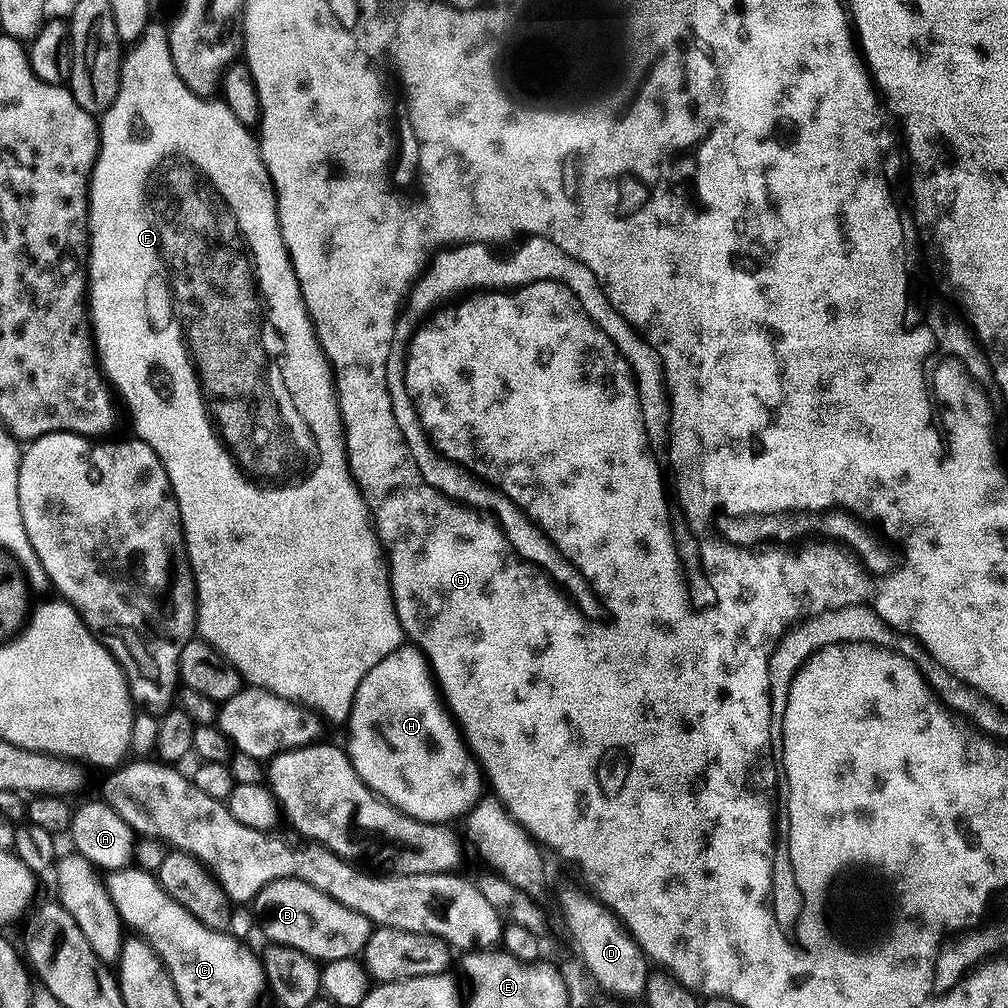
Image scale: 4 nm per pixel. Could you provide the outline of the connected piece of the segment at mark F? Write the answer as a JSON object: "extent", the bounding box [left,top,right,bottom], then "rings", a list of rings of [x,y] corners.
{"extent":[86,22,406,725],"rings":[[[156,22],[149,23],[140,41],[127,49],[124,62],[120,65],[118,98],[114,98],[112,105],[99,117],[98,127],[100,130],[100,157],[96,160],[92,171],[92,183],[88,190],[90,247],[88,250],[88,294],[86,300],[90,309],[90,323],[94,333],[96,355],[109,385],[115,389],[121,401],[124,399],[128,403],[128,412],[132,415],[133,426],[136,427],[135,435],[146,441],[159,454],[162,466],[172,483],[180,511],[180,521],[184,527],[184,545],[188,551],[188,565],[192,567],[192,576],[196,579],[196,626],[199,639],[205,640],[210,646],[218,649],[228,660],[228,663],[240,671],[241,677],[251,687],[265,688],[267,692],[273,692],[287,700],[295,700],[297,704],[302,704],[321,714],[326,720],[328,718],[336,724],[343,725],[350,714],[354,694],[358,690],[362,678],[366,678],[366,674],[370,674],[370,670],[374,666],[378,666],[378,662],[382,662],[382,658],[386,658],[386,654],[390,654],[390,650],[398,650],[398,646],[405,643],[406,637],[396,613],[396,603],[392,597],[392,578],[388,575],[388,562],[384,546],[380,543],[380,538],[376,533],[376,525],[372,522],[372,514],[368,511],[363,491],[354,482],[353,472],[348,465],[348,449],[344,446],[344,419],[340,417],[340,401],[332,366],[318,342],[316,327],[312,325],[312,320],[308,317],[300,283],[284,245],[276,209],[276,191],[272,189],[272,179],[264,165],[257,137],[245,124],[238,122],[238,118],[234,118],[234,114],[230,114],[228,107],[219,99],[205,98],[188,89],[186,82],[182,82],[172,61],[168,28],[165,25],[156,24]]]}

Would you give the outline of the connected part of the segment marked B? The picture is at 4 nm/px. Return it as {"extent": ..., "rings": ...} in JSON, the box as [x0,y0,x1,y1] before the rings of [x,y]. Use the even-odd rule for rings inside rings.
{"extent":[250,876,374,962],"rings":[[[293,876],[278,878],[262,886],[255,900],[251,901],[250,908],[255,923],[258,928],[260,924],[271,943],[293,947],[317,962],[359,957],[374,927],[366,914],[358,914],[358,910],[342,906],[342,902],[330,898],[330,894],[310,886],[310,882],[295,880]]]}

